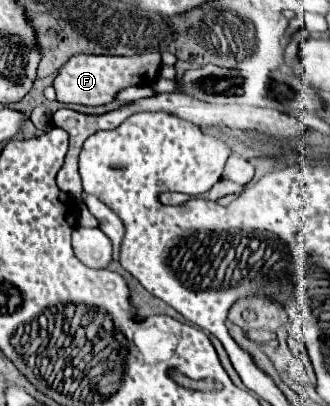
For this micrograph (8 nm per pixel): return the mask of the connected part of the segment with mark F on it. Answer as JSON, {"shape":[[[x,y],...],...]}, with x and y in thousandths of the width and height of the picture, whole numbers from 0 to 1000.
{"shape":[[[233,133],[221,138],[173,182],[161,217],[173,222],[173,246],[191,256],[252,256],[252,261],[312,261],[348,246],[361,222],[385,212],[452,212],[458,192],[482,187],[488,133],[427,133],[427,138],[282,138]]]}

